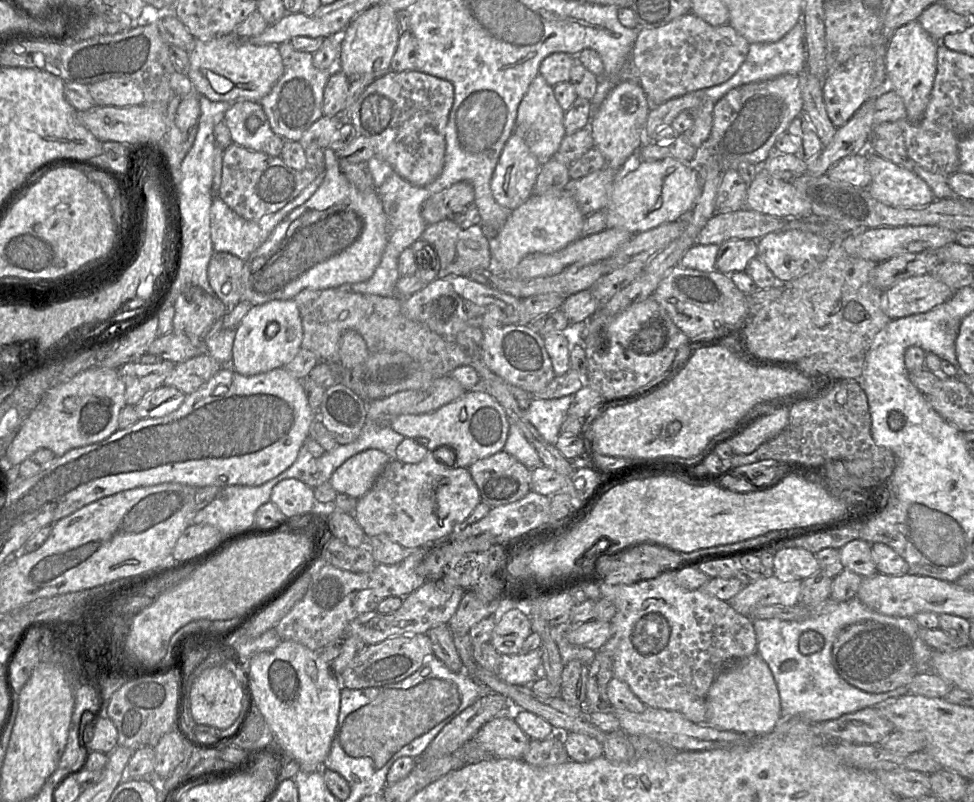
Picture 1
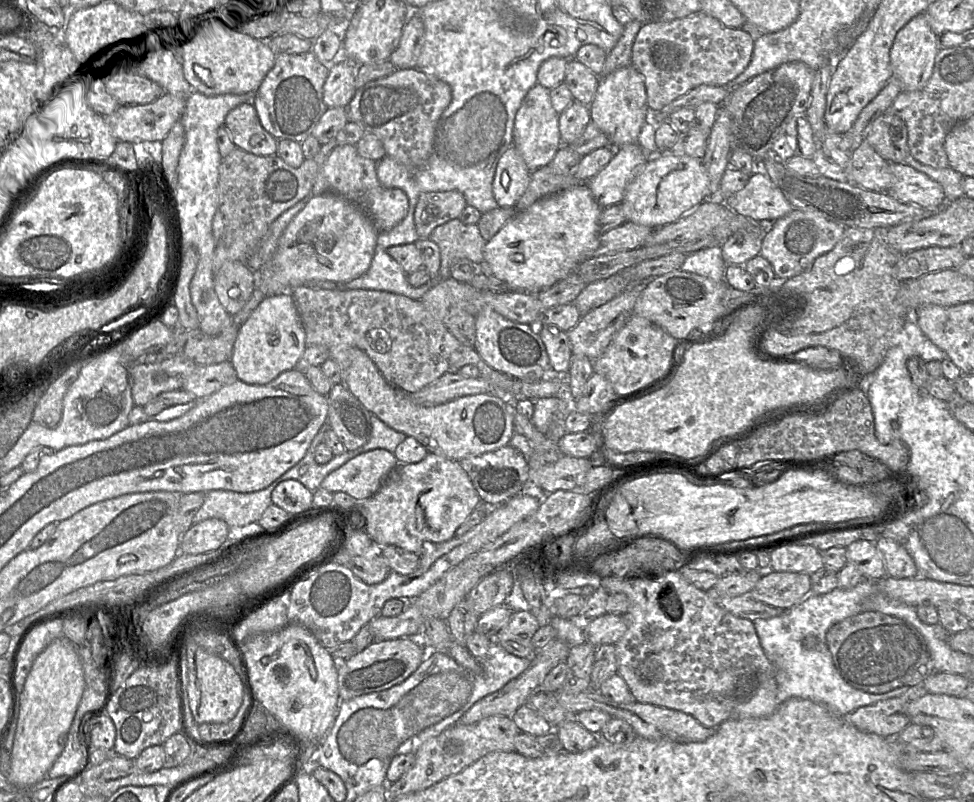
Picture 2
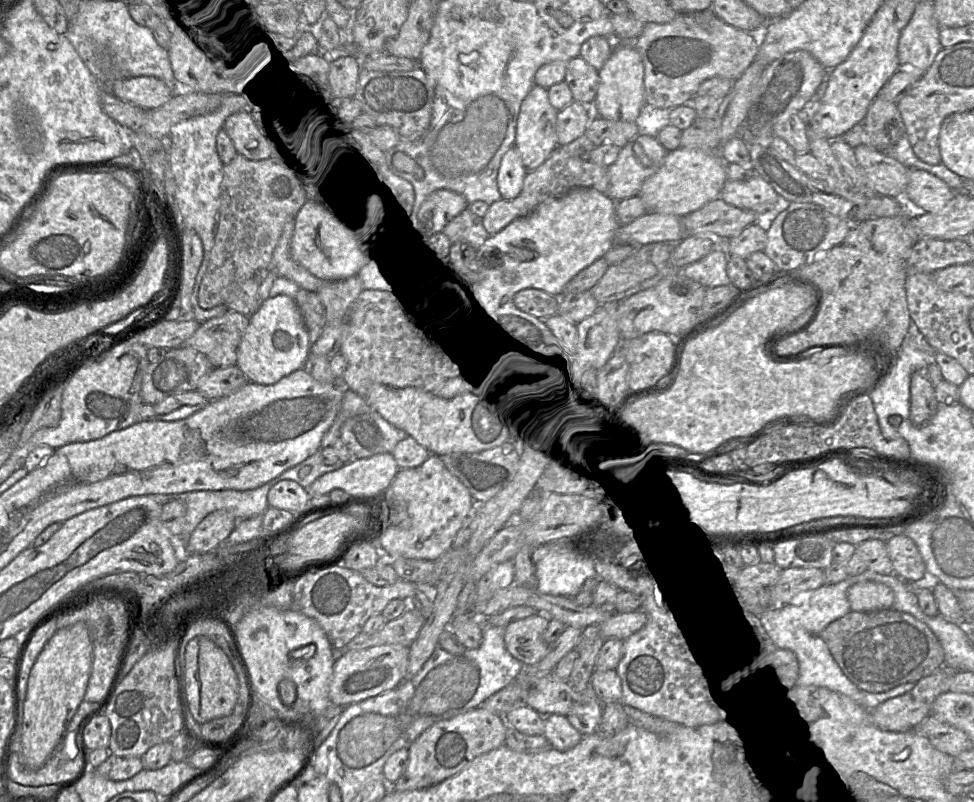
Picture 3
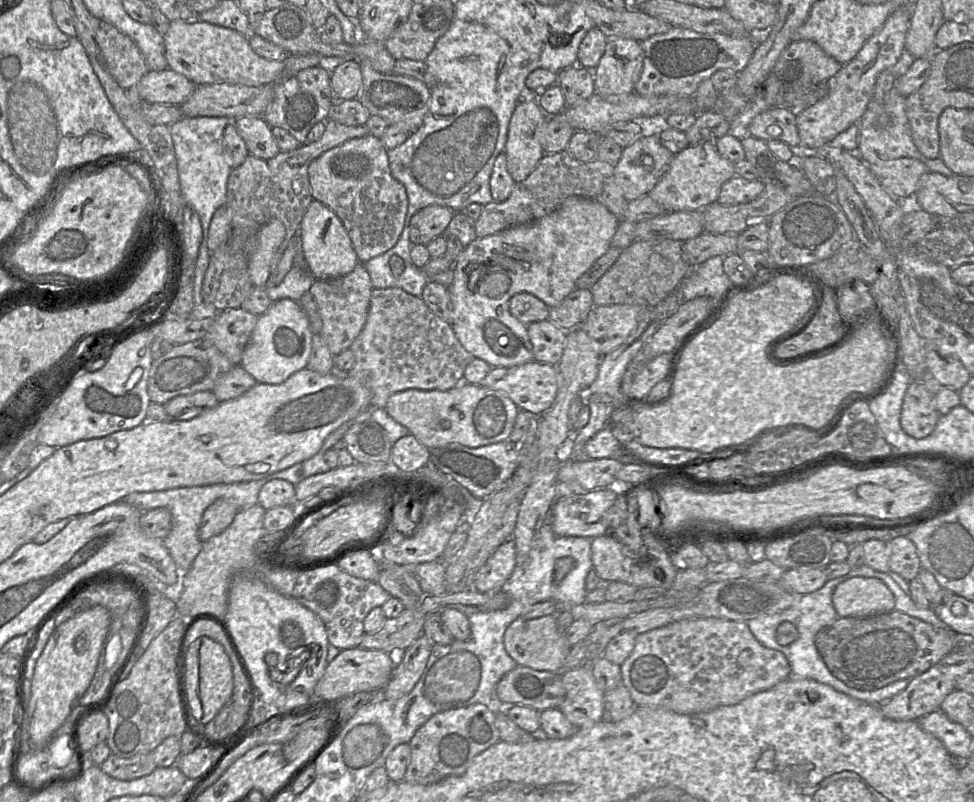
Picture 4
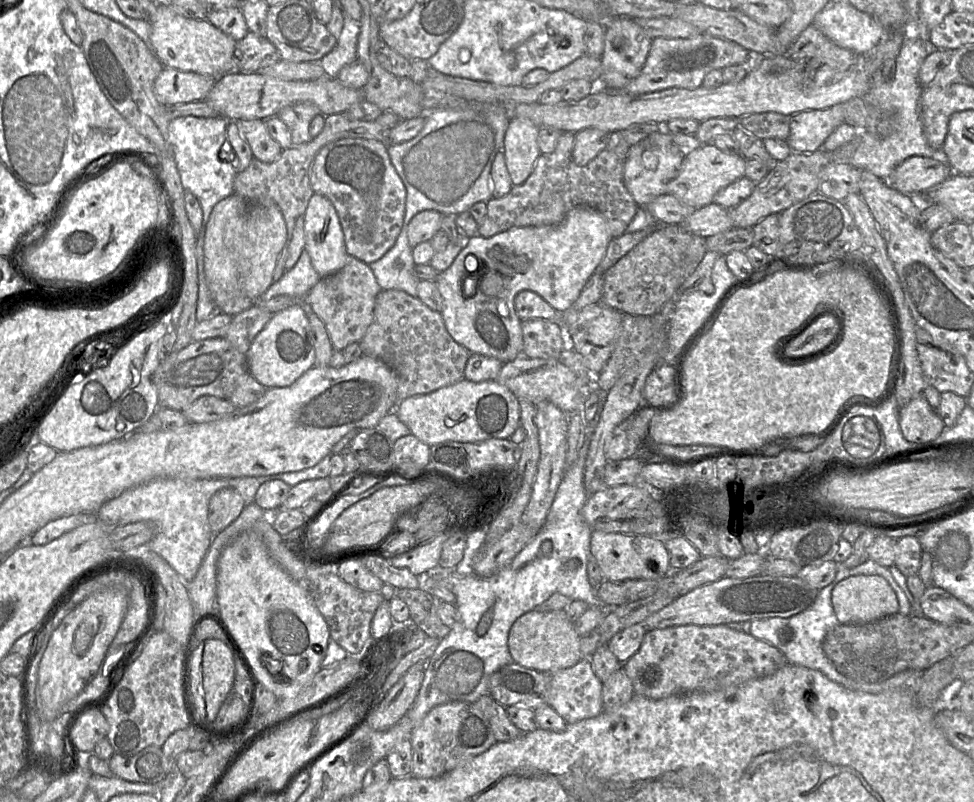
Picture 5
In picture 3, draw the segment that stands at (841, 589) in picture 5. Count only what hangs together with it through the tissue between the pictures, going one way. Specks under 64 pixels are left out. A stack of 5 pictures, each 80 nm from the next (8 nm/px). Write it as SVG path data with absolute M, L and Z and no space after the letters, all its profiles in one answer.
M860 582L847 590L852 612L876 612L891 609L894 595L890 588L879 582Z

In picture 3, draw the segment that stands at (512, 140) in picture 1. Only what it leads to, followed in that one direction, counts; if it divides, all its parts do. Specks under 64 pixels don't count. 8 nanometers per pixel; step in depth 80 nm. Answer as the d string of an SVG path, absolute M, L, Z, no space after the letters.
M513 146L503 155L497 173L497 188L501 199L515 198L521 192L525 175L521 157Z

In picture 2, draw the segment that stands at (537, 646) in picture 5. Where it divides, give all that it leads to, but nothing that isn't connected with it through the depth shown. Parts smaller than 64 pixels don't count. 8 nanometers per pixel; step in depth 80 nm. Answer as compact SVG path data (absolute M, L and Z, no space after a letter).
M513 611L508 623L496 635L490 637L495 637L508 653L531 661L536 653L532 637L540 627L530 611Z

